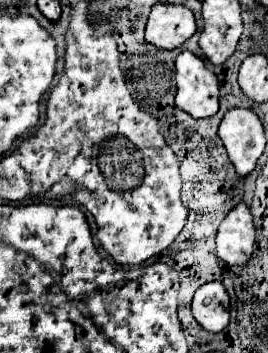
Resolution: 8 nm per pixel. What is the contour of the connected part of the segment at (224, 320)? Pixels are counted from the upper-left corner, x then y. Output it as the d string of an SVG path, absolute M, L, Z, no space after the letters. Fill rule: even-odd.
M208 282L200 286L192 300L192 314L196 322L208 332L222 332L228 326L230 296L222 282Z

